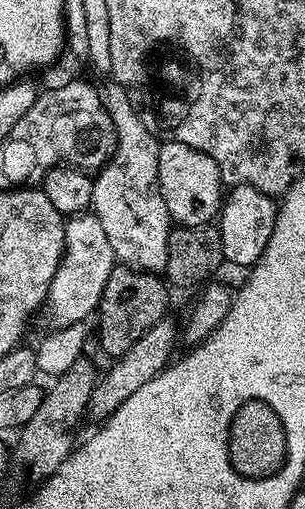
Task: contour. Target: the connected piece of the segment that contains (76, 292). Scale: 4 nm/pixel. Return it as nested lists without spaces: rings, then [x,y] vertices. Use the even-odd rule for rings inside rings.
[[[91,211],[68,216],[65,221],[65,247],[63,258],[57,267],[57,275],[47,292],[45,313],[51,316],[52,326],[78,326],[87,316],[94,314],[103,297],[105,283],[116,267],[115,252],[109,247],[109,238]]]

